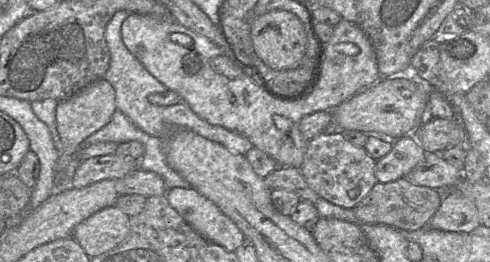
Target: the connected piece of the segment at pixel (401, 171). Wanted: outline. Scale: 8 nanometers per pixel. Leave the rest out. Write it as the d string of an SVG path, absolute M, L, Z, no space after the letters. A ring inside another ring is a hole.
M415 133L401 138L386 156L376 161L375 175L378 182L388 183L406 177L423 162L425 154Z

